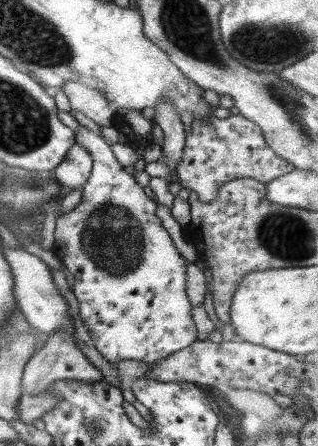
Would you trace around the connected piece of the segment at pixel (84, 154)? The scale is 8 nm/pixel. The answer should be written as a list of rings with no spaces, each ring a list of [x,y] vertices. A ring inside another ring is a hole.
[[[75,143],[63,158],[63,162],[54,168],[55,178],[59,184],[70,192],[82,188],[92,171],[92,158],[87,149]]]

